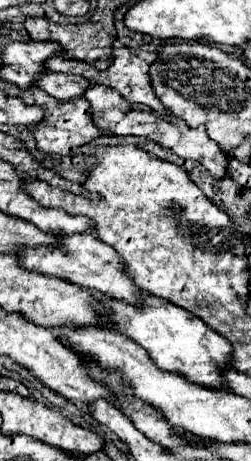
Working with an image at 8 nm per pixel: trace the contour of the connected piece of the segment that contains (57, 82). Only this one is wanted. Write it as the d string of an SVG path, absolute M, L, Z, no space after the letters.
M43 72L37 74L35 86L43 88L49 96L57 100L69 100L83 96L83 90L89 86L89 82L75 74L57 74L57 72Z

